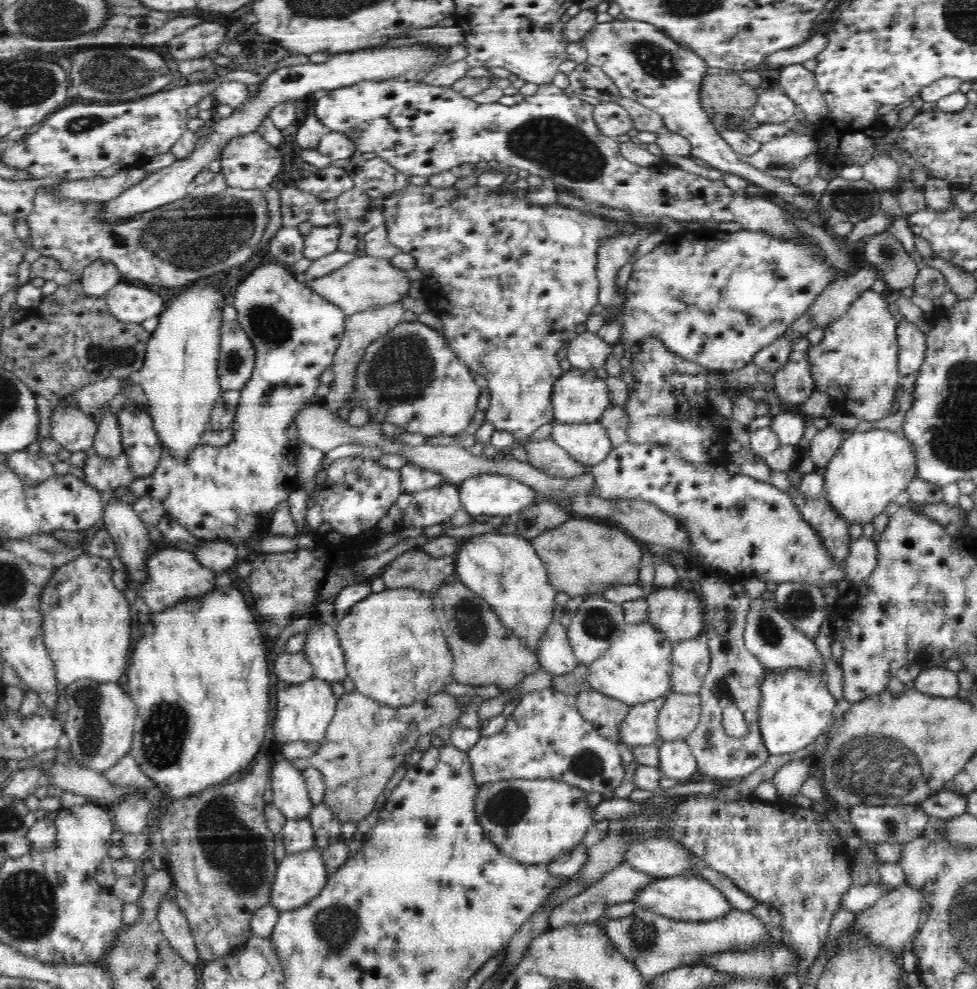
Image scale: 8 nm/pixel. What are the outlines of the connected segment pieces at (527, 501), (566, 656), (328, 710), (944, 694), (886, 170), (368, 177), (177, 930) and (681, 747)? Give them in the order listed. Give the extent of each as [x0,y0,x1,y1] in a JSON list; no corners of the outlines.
[[458,474,540,518],[537,618,579,677],[274,676,336,745],[913,665,961,698],[862,155,901,192],[345,151,409,198],[157,899,199,966],[659,740,698,783]]

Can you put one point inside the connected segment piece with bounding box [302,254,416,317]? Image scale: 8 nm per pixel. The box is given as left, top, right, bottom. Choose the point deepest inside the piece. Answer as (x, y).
(367, 282)

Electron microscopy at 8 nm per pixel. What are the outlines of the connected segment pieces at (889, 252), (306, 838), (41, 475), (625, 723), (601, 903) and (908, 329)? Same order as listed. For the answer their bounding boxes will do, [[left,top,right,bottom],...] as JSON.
[[862,231,920,291],[281,818,316,855],[5,450,54,485],[619,695,666,748],[548,862,653,928],[897,318,926,374]]

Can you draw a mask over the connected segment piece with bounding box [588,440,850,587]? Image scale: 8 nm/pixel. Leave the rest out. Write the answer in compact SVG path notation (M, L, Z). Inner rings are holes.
M632 441L624 442L619 447L613 448L610 454L602 462L598 462L594 466L588 468L588 472L594 475L594 481L596 481L596 493L602 498L606 499L616 499L616 498L631 498L632 500L646 500L650 504L655 504L659 506L660 511L668 513L670 517L678 519L678 523L687 526L687 534L689 534L689 544L691 544L691 551L689 556L694 558L694 556L701 556L701 564L703 568L707 570L717 570L716 573L723 572L726 574L728 579L747 581L748 579L757 578L763 580L764 582L775 582L777 585L780 582L809 582L816 587L822 587L824 584L835 583L841 580L848 580L844 569L842 569L842 563L835 562L831 558L831 554L827 552L827 548L823 545L821 538L814 532L814 529L804 521L800 512L797 511L792 497L776 488L774 485L768 482L762 482L756 480L755 478L750 478L750 476L744 476L742 474L733 475L725 466L714 466L711 463L691 463L682 459L682 455L676 453L676 451L669 449L664 445L659 445L656 443L633 443Z

